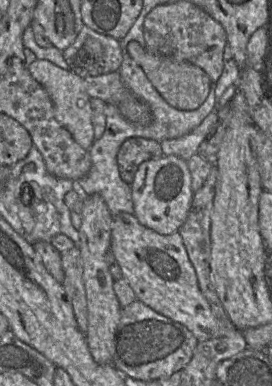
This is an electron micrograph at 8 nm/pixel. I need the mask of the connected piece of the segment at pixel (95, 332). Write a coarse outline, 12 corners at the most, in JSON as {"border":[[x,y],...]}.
{"border":[[84,198],[78,249],[87,344],[113,365],[122,307],[108,264],[112,215]]}

